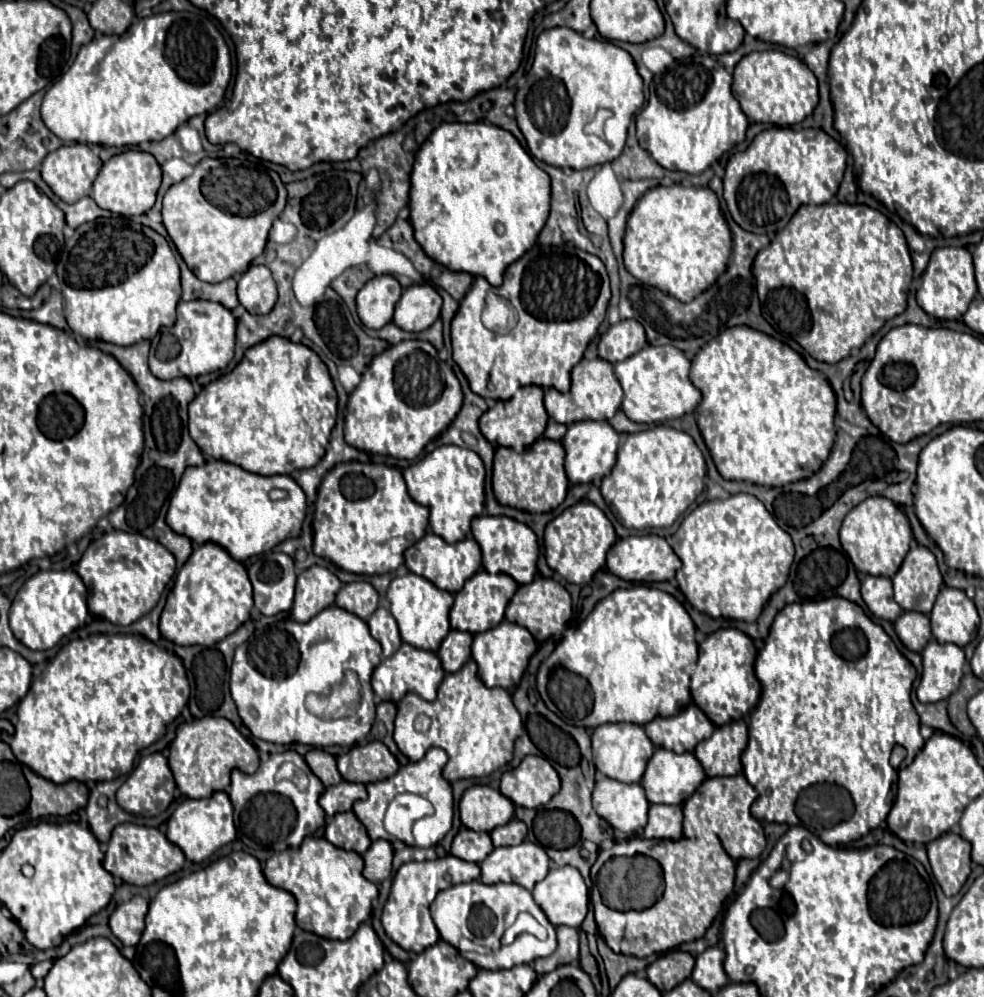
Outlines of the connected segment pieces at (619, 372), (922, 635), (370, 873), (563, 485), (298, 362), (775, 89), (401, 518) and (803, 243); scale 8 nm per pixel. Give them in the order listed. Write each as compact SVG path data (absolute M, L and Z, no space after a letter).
M648 345L640 353L614 363L616 379L624 389L622 411L636 423L660 423L692 413L700 403L700 391L688 379L690 361L674 345Z
M904 611L896 621L894 629L900 637L900 641L910 649L910 651L922 651L924 645L932 639L932 629L930 629L930 619L924 613L916 611Z
M386 839L374 841L364 857L364 877L372 883L380 883L392 873L392 845Z
M540 437L534 445L530 445L528 449L522 449L522 451L514 451L512 447L498 447L496 457L494 457L492 489L494 489L498 503L508 505L508 507L516 507L516 509L522 509L528 513L544 513L544 511L558 507L564 501L566 491L568 491L568 477L564 473L564 447L562 447L562 443Z
M272 335L268 337L268 341L262 341L260 345L254 345L250 347L242 361L238 363L236 369L232 369L228 375L222 375L220 379L208 383L196 397L194 401L188 405L188 431L190 431L190 437L196 441L196 445L202 449L202 453L214 457L214 459L222 459L222 461L228 461L228 463L234 463L250 473L258 473L258 475L290 475L294 473L296 469L308 469L312 465L316 465L324 451L326 451L326 445L328 445L328 437L330 437L330 431L336 423L336 403L338 403L338 395L336 395L336 389L334 389L334 383L330 379L330 373L326 369L326 365L322 363L322 359L306 345L302 343L292 343L290 339L286 337L278 337L278 335Z
M758 51L740 59L734 69L732 93L750 121L792 127L808 117L818 105L816 75L796 57L782 51Z
M340 463L324 475L324 481L318 489L318 499L314 507L314 555L328 557L338 567L350 573L364 573L364 575L382 575L394 571L398 565L404 563L404 549L420 541L420 537L428 529L428 507L416 503L408 491L402 473L396 467L376 465L376 463Z
M824 203L802 205L790 223L779 231L768 249L762 249L752 265L764 319L788 333L814 359L838 363L854 347L862 347L888 319L904 313L913 263L906 237L896 223L868 205Z

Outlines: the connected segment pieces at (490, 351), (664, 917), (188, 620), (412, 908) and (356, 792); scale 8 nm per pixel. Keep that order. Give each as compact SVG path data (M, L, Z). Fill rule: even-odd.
M536 243L530 251L526 251L518 261L514 261L506 273L504 283L500 287L492 287L484 277L476 277L472 289L460 301L460 307L452 319L450 335L452 335L452 357L466 375L470 389L484 397L484 399L510 399L518 387L524 385L540 385L540 387L554 387L562 393L570 389L570 371L582 359L588 343L596 335L600 323L604 321L606 307L610 301L610 279L606 273L604 263L574 245L554 245L542 247ZM488 293L496 293L506 297L514 309L518 311L518 325L506 335L498 335L488 331L480 315L486 307Z
M626 839L615 841L609 849L601 849L595 863L590 869L591 878L596 878L602 865L612 857L634 856L642 854L656 859L662 868L666 889L660 899L650 909L644 911L621 912L610 909L603 904L599 893L590 893L594 917L598 923L598 930L606 939L608 947L615 953L634 955L634 957L648 957L654 953L670 951L686 941L700 939L714 917L718 915L722 903L734 889L734 873L736 863L724 853L720 841L716 843L702 843L698 839Z
M204 543L192 551L176 575L174 589L170 591L160 615L160 633L176 645L210 647L234 633L250 617L252 605L252 585L244 565L232 559L224 547Z
M446 855L434 861L408 861L404 863L390 887L390 897L382 911L382 926L384 931L394 943L398 943L402 949L412 953L422 953L426 947L434 945L440 939L440 933L430 917L430 903L434 901L436 893L442 889L448 889L456 883L474 881L480 877L480 867L476 863L468 863L464 859L458 859L454 855Z
M342 781L340 785L332 785L322 793L320 807L326 811L328 817L332 817L334 813L350 811L354 801L364 799L364 797L368 797L368 795L366 795L366 787L362 783Z

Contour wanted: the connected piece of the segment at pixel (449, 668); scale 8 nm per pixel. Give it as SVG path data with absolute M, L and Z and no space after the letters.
M452 629L446 639L442 641L438 649L438 657L442 661L442 667L446 673L458 671L468 659L470 659L470 645L472 645L472 635L464 631Z

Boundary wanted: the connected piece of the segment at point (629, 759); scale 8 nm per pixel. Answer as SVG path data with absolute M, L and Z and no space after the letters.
M606 723L594 729L592 733L592 753L594 765L606 777L624 781L624 783L638 783L644 775L646 763L654 753L654 745L648 739L642 725L634 723Z

